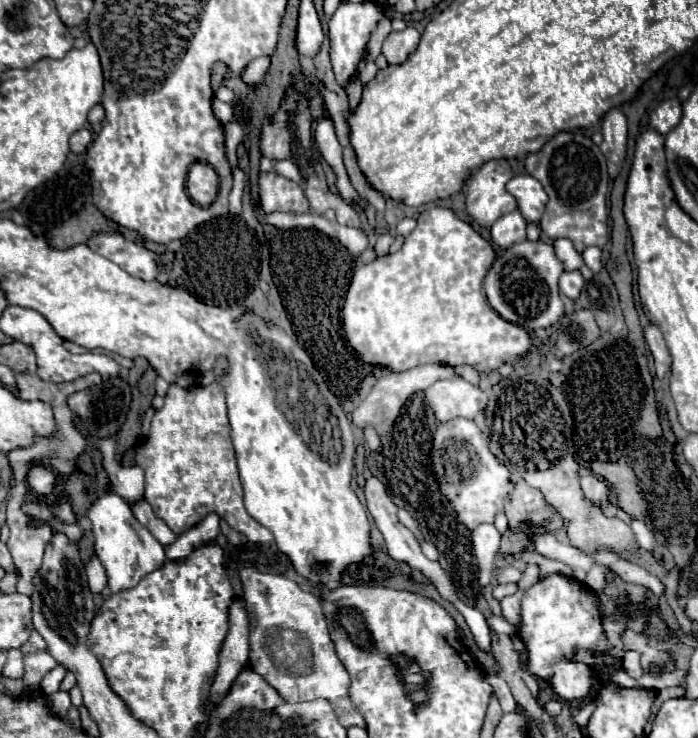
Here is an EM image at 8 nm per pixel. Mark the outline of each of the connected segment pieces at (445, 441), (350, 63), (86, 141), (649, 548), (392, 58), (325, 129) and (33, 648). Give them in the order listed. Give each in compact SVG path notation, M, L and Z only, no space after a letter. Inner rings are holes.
M455 418L437 426L433 434L431 462L441 494L449 500L457 520L467 530L473 530L483 522L491 524L503 510L505 496L515 488L513 474L489 450L489 442L479 426L467 418Z
M343 2L337 12L329 18L329 36L331 36L331 62L333 62L333 72L339 82L339 86L347 86L351 78L357 72L359 62L365 58L367 42L371 32L375 30L377 22L385 16L383 8L375 2L363 2L363 4L353 4L353 2Z
M77 130L71 138L69 138L69 146L71 146L71 152L75 152L75 154L81 154L81 152L85 152L87 150L87 146L91 144L91 134L89 134L89 130Z
M633 520L633 522L631 522L631 528L633 528L635 536L637 536L637 542L639 542L641 550L645 550L645 552L653 554L655 546L657 546L655 534L653 534L653 532L651 532L651 530L641 522L641 520Z
M405 28L403 32L391 32L383 42L383 54L389 64L403 64L415 50L421 34L415 28Z
M321 118L317 124L315 124L315 140L317 140L317 146L321 150L321 156L323 160L333 168L335 172L335 164L343 164L343 154L341 154L341 146L337 142L337 136L335 136L335 128L333 128L333 122L329 118Z
M33 630L29 640L21 646L21 652L27 654L27 652L37 652L37 650L45 650L45 640L41 638L41 634L37 630Z

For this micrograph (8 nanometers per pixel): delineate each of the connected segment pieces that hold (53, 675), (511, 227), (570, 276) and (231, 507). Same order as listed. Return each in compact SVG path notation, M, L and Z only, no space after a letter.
M57 664L53 670L49 670L45 676L43 676L43 680L40 683L40 689L45 694L45 686L53 686L53 692L57 692L59 690L59 684L63 682L63 678L65 678L65 674L67 674L67 670L61 666L61 664Z
M515 210L509 216L501 216L491 228L491 242L493 246L499 246L503 250L511 248L513 244L519 244L525 240L525 220L521 220L521 214Z
M563 272L559 278L559 290L571 300L579 298L583 286L585 286L585 282L583 282L581 272Z
M213 382L191 388L169 384L165 404L155 412L149 438L145 438L137 448L135 462L145 472L145 500L153 508L155 516L161 518L177 536L199 524L207 514L215 512L225 518L233 530L245 534L249 542L273 542L273 534L253 520L243 506L243 486L237 472L221 384Z

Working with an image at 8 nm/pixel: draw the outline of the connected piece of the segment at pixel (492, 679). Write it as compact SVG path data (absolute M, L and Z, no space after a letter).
M489 674L487 676L489 684L493 684L493 690L495 690L495 696L503 708L503 712L513 712L515 710L515 700L511 696L511 690L507 686L507 682L503 678L499 678L497 674Z

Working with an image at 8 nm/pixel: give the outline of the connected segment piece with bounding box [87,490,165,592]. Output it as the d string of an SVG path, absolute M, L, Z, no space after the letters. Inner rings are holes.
M105 490L101 496L97 496L97 500L89 506L87 516L93 524L95 552L107 570L111 592L119 592L121 588L133 588L141 582L145 574L163 566L165 562L163 546L143 524L137 522L131 506L113 490Z

